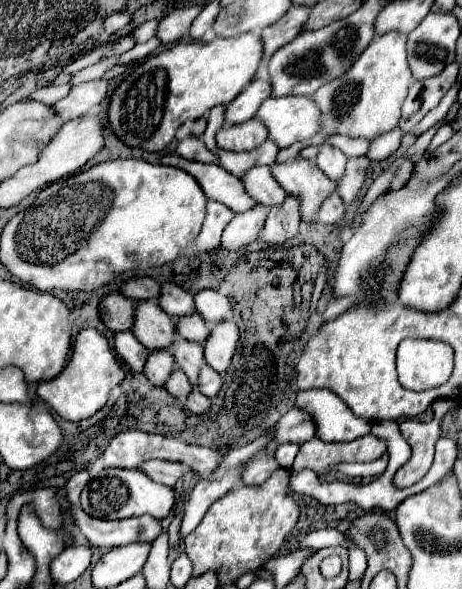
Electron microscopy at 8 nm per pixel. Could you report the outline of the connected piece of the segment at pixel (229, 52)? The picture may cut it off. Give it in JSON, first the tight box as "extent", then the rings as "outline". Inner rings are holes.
{"extent":[109,32,263,152],"outline":[[[253,32],[233,38],[219,36],[209,44],[177,44],[161,54],[153,54],[137,64],[133,72],[115,88],[109,108],[111,128],[127,146],[161,152],[185,120],[201,118],[213,106],[225,106],[241,94],[241,90],[253,80],[261,58],[263,42],[259,42],[259,36]],[[159,104],[163,110],[161,122]]]}

